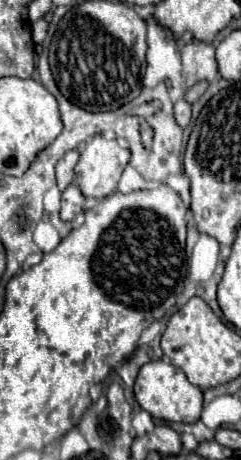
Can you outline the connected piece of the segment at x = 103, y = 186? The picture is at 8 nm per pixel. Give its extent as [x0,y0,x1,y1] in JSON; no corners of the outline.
[76,136,130,198]

